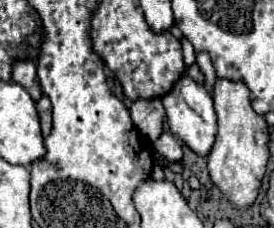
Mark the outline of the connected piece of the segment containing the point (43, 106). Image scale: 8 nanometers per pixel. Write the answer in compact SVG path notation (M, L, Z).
M42 96L42 98L36 102L36 108L38 108L38 114L40 114L42 134L48 136L48 134L50 134L50 128L52 128L52 106L50 106L50 98L48 98L48 96Z

